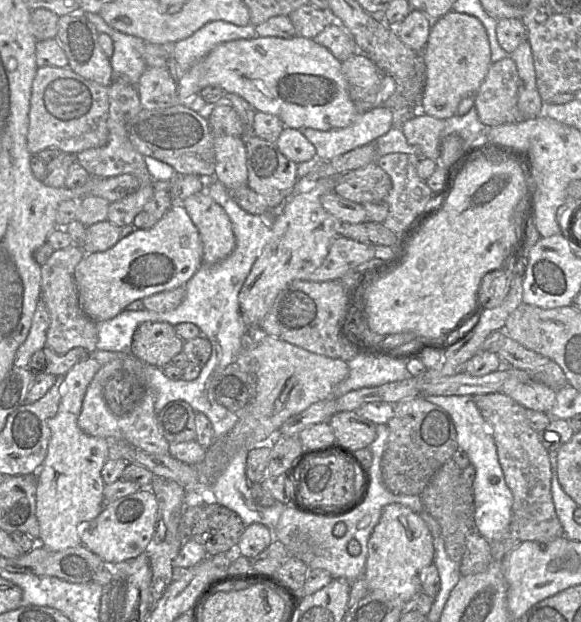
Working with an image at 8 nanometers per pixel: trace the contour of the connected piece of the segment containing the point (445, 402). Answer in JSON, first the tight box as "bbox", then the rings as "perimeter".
{"bbox":[424,396,513,542],"perimeter":[[[424,396],[425,399],[449,413],[456,433],[458,448],[466,452],[470,464],[476,470],[472,486],[474,494],[474,524],[476,531],[489,542],[505,536],[511,517],[513,495],[506,485],[500,466],[492,428],[481,415],[471,396]]]}

